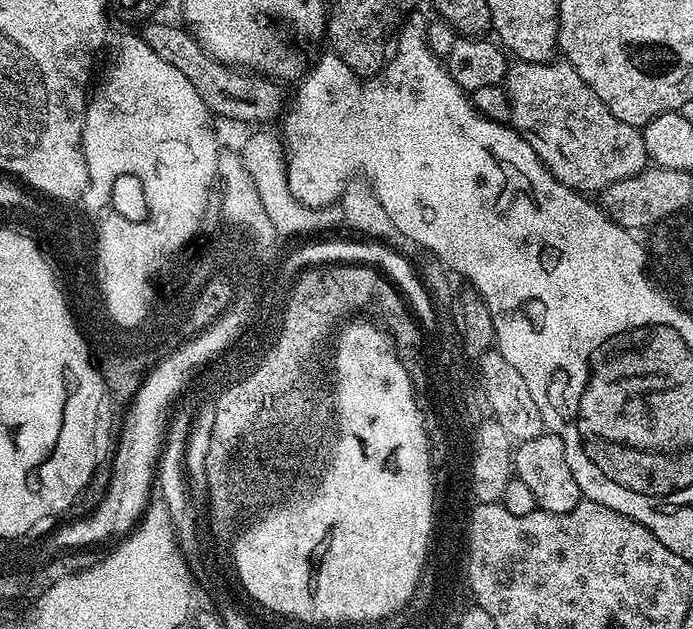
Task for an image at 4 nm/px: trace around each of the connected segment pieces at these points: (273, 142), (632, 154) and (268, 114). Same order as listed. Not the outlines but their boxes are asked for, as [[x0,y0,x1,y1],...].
[[238,130,336,238],[506,59,649,194],[142,22,286,126]]

